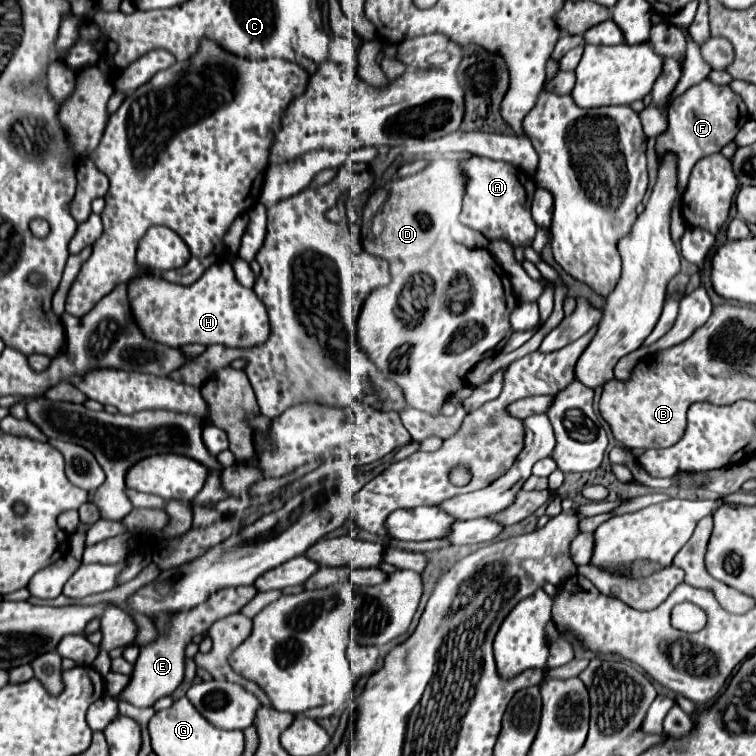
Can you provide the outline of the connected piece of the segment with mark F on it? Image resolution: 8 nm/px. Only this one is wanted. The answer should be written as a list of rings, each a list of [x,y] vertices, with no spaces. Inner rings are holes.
[[[703,80],[701,84],[695,84],[681,96],[677,96],[669,106],[669,126],[667,130],[657,138],[657,154],[663,152],[675,152],[679,156],[679,190],[683,192],[689,180],[689,174],[693,166],[715,152],[721,152],[725,144],[729,144],[739,128],[749,120],[747,110],[743,106],[743,100],[729,88],[729,86],[715,86],[711,80]]]

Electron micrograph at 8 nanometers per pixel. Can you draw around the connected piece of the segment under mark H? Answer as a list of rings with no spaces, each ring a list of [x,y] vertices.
[[[229,262],[218,263],[201,276],[201,280],[191,286],[171,284],[157,276],[141,276],[129,282],[129,302],[135,312],[135,320],[143,328],[143,334],[159,340],[169,346],[185,346],[185,344],[225,344],[233,348],[249,348],[257,342],[263,342],[269,336],[269,320],[267,310],[253,290],[243,288],[237,280]]]

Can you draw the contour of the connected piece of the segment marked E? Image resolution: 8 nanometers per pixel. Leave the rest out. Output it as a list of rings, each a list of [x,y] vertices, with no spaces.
[[[255,586],[227,588],[227,590],[221,590],[221,592],[213,594],[199,608],[193,608],[193,610],[177,614],[177,616],[161,616],[161,618],[157,618],[155,624],[159,628],[159,638],[155,642],[151,642],[151,644],[147,644],[147,646],[141,648],[139,658],[135,662],[133,676],[131,676],[129,684],[125,686],[125,690],[119,694],[119,698],[131,702],[137,708],[151,708],[159,698],[171,696],[177,690],[177,686],[183,682],[185,646],[191,642],[191,638],[195,634],[205,634],[209,630],[209,626],[213,622],[221,620],[223,616],[239,612],[255,594],[257,594]]]

